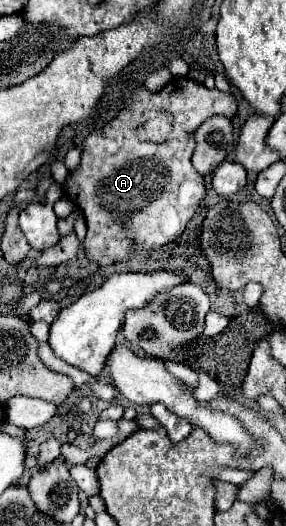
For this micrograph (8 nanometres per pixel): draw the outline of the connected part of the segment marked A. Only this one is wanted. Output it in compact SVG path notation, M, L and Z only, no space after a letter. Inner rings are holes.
M172 76L160 92L138 86L116 118L86 136L80 166L68 172L68 186L64 186L64 190L66 198L76 200L84 214L88 226L84 248L92 262L110 266L128 260L134 250L154 250L184 232L188 220L206 196L204 178L190 162L196 126L212 114L234 118L236 110L238 104L232 94L224 94L216 88L210 90L188 76ZM162 106L174 114L172 140L164 144L138 140L136 128L146 122L152 108L158 110Z

